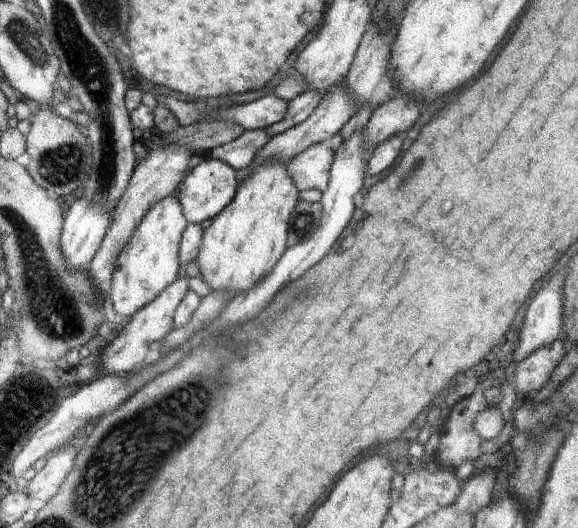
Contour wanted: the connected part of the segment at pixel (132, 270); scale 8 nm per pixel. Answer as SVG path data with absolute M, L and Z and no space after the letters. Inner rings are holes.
M167 196L156 203L135 228L130 242L119 254L108 296L109 310L120 323L132 318L174 283L180 268L178 244L182 244L180 236L183 236L187 223L179 197Z

